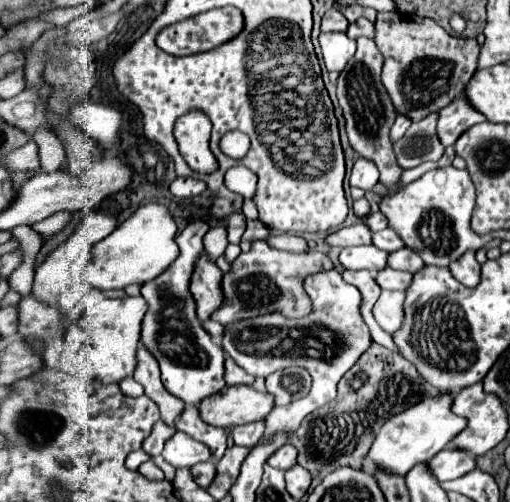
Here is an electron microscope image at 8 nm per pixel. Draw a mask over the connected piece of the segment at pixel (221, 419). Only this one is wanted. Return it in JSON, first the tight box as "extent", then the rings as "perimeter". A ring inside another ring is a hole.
{"extent":[199,386,275,430],"perimeter":[[[225,386],[221,392],[207,396],[199,404],[199,416],[201,416],[203,422],[207,422],[211,426],[231,430],[233,426],[257,422],[257,420],[265,418],[273,410],[273,406],[275,406],[273,396],[269,396],[267,392],[257,392],[257,390],[253,390],[253,386]]]}

